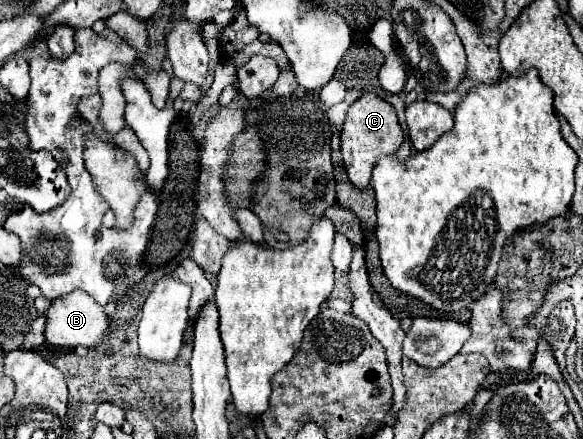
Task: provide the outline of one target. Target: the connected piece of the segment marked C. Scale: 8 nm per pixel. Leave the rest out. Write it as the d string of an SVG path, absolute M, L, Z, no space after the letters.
M364 92L346 112L340 140L342 140L342 158L344 158L344 168L346 168L348 178L352 180L354 186L366 188L370 184L376 156L394 154L404 142L404 134L398 124L394 106L374 92Z

